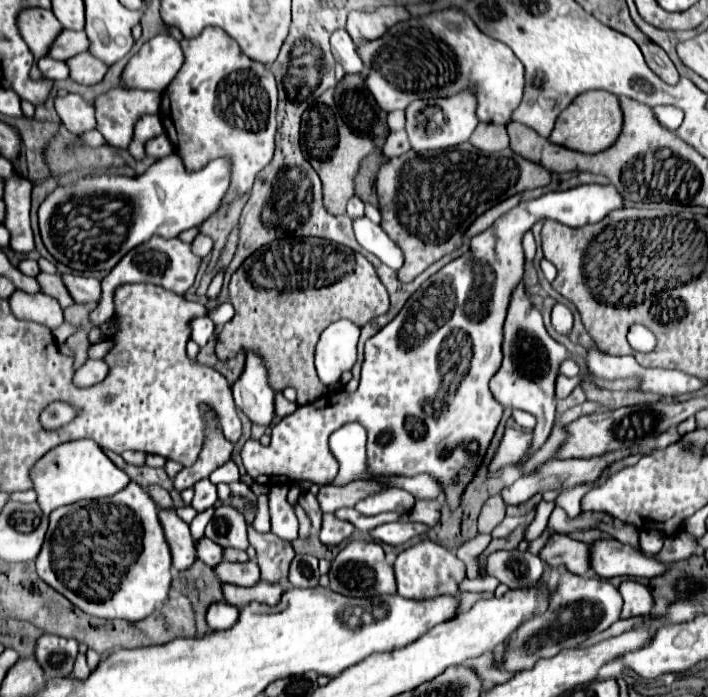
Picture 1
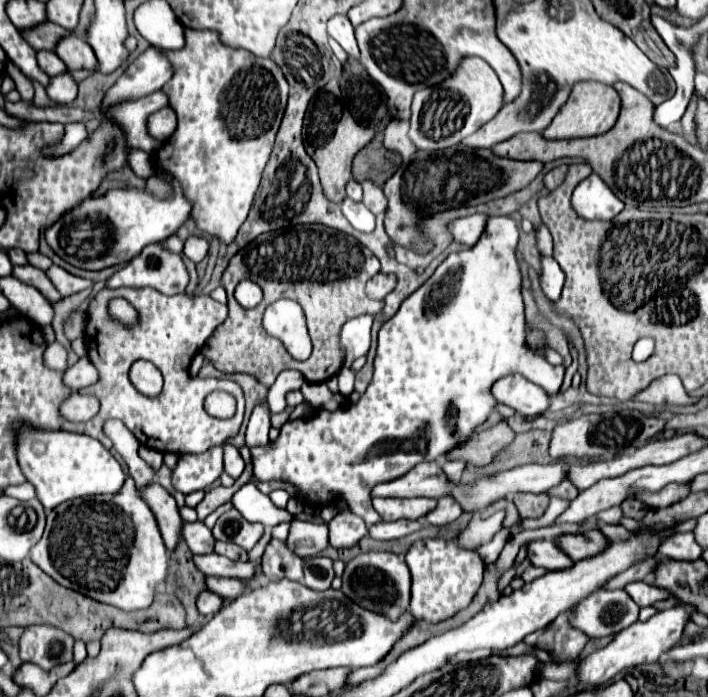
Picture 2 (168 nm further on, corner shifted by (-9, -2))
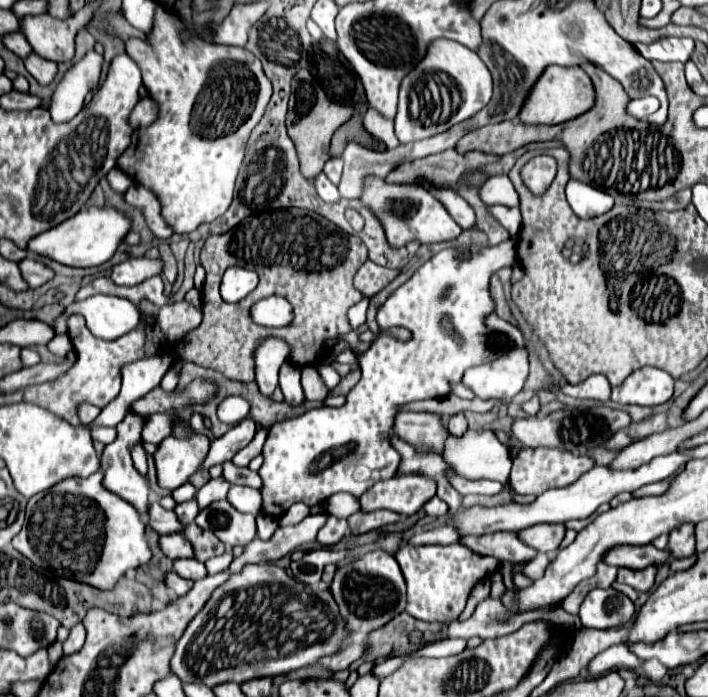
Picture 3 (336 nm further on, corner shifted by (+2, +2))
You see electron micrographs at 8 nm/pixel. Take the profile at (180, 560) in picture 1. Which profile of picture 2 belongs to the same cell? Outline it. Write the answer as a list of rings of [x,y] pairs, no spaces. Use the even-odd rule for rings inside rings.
[[[152,484],[144,490],[140,490],[140,494],[146,500],[146,504],[152,508],[152,512],[158,520],[158,528],[160,528],[160,534],[164,538],[168,552],[176,550],[178,542],[182,540],[180,528],[184,526],[184,520],[180,518],[176,500],[160,484]]]

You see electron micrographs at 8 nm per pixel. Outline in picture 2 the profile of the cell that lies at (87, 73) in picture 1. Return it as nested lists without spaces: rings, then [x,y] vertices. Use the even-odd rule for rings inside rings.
[[[68,36],[64,38],[64,42],[58,42],[56,54],[64,60],[68,70],[96,70],[98,68],[96,54],[78,36]]]

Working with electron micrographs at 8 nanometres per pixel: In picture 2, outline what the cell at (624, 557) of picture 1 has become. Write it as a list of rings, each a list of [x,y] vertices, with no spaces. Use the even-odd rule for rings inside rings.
[[[586,530],[580,534],[566,534],[560,536],[556,540],[558,546],[564,546],[564,552],[568,552],[568,556],[578,562],[578,560],[586,560],[592,558],[596,554],[602,554],[604,548],[610,544],[610,540],[600,532],[600,530]]]

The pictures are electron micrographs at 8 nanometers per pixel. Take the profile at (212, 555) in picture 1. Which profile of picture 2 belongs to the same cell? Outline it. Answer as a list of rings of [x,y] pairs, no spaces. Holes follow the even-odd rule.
[[[186,522],[182,536],[194,554],[214,554],[216,538],[212,538],[212,532],[202,522]]]

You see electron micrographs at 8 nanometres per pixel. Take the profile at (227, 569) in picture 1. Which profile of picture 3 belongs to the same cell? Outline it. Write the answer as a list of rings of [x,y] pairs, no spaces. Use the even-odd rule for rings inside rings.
[[[169,534],[169,536],[159,536],[159,546],[161,552],[165,552],[167,558],[193,558],[193,548],[189,540],[183,534]]]

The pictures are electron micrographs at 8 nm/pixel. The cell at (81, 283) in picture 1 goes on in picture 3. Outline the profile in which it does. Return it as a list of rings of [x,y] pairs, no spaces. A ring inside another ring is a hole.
[[[23,258],[19,262],[19,270],[21,270],[21,276],[25,278],[25,282],[29,284],[29,288],[37,288],[55,276],[47,266],[37,262],[35,258]]]

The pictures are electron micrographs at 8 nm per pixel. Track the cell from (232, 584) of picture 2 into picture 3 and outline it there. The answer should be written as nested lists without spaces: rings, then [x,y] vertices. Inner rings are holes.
[[[195,558],[173,560],[173,570],[183,578],[191,578],[191,580],[205,578],[205,566],[201,562],[197,562]]]

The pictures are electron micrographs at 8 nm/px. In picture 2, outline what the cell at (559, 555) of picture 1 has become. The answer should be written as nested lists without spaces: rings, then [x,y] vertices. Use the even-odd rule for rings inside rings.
[[[536,540],[528,544],[528,558],[534,566],[542,566],[546,570],[564,570],[574,566],[572,558],[568,558],[568,554],[556,546],[556,542],[552,540]]]

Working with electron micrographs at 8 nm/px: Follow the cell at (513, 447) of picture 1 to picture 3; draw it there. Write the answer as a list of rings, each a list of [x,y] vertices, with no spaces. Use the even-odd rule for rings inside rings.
[[[401,412],[393,422],[393,432],[409,442],[411,446],[425,444],[433,452],[443,452],[443,442],[449,436],[447,426],[443,426],[439,414],[431,412]]]

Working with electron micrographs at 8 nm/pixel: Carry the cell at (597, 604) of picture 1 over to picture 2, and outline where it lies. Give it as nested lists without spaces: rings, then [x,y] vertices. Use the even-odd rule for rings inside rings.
[[[600,586],[570,610],[568,622],[588,638],[604,638],[632,626],[638,620],[638,610],[626,590],[606,590]]]

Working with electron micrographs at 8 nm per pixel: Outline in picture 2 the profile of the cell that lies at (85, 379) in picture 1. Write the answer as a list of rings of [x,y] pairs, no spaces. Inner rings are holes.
[[[80,358],[74,366],[70,366],[64,372],[64,384],[70,386],[72,390],[80,390],[86,386],[92,386],[94,382],[98,382],[98,370],[96,366],[92,366],[90,358]]]

